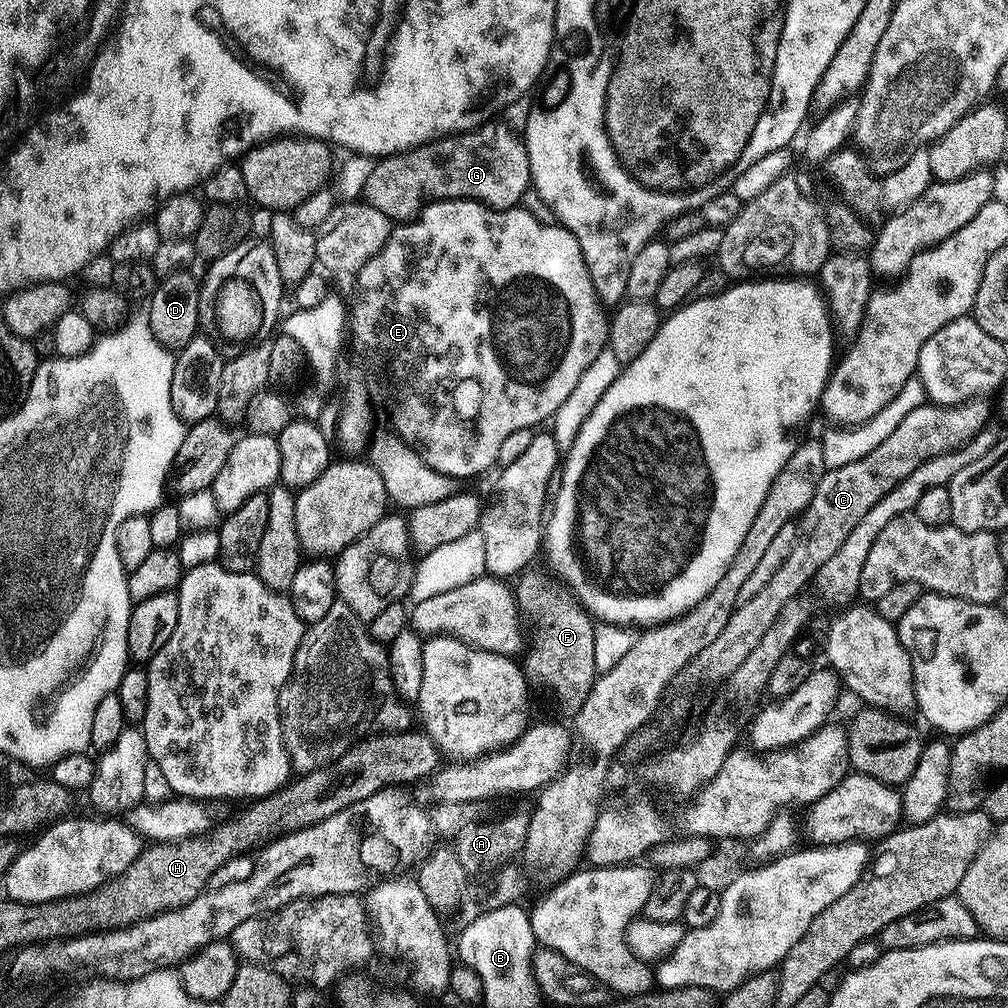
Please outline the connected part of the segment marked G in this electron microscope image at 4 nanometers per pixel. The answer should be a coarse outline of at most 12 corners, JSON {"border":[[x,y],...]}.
{"border":[[503,122],[377,159],[363,199],[407,222],[436,200],[515,208],[528,147]]}

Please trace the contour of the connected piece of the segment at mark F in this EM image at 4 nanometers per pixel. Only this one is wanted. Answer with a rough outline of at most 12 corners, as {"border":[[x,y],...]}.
{"border":[[525,570],[540,620],[522,668],[578,710],[598,675],[596,624],[559,575]]}

